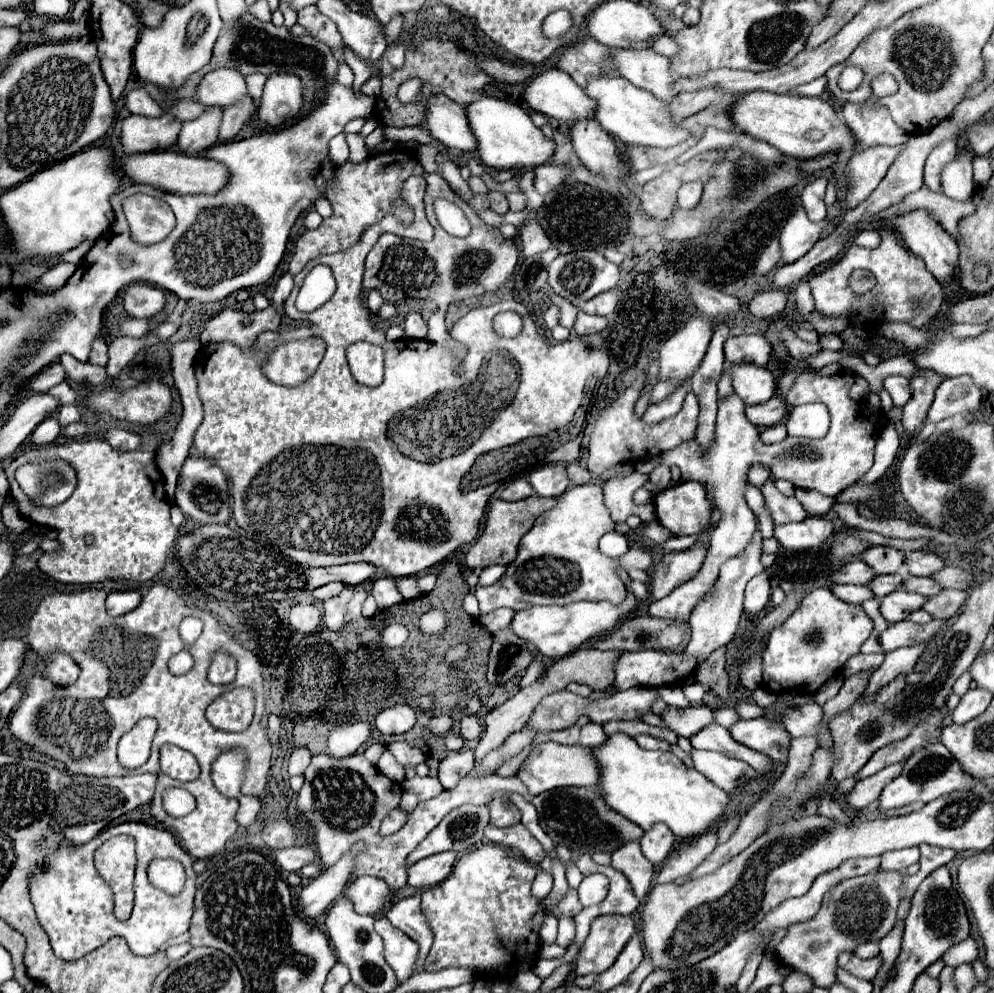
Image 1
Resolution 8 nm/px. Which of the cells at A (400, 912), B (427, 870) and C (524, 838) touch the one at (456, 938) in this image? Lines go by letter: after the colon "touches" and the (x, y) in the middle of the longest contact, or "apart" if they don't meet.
A: touches (429, 927)
B: touches (445, 878)
C: touches (514, 848)

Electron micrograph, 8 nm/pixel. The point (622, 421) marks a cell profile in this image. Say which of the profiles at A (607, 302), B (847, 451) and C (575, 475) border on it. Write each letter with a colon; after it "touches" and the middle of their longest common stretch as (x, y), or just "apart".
A: apart
B: touches (678, 445)
C: touches (589, 470)

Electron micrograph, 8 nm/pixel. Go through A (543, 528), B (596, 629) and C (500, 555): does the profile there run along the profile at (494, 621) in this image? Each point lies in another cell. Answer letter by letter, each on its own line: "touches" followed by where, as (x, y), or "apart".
A: touches (499, 608)
B: touches (512, 618)
C: apart

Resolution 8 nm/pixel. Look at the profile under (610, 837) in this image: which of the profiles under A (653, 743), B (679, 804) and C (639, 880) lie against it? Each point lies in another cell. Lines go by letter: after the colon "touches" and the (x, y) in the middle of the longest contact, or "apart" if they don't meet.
A: apart
B: touches (617, 811)
C: touches (624, 843)

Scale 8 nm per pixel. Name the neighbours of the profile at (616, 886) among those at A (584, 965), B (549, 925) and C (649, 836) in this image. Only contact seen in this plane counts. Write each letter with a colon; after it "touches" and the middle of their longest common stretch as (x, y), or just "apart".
A: touches (617, 914)
B: apart
C: apart

